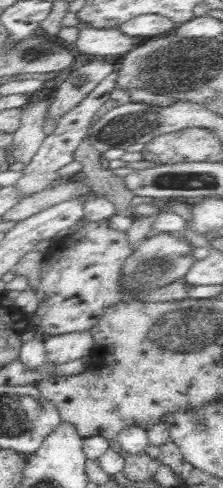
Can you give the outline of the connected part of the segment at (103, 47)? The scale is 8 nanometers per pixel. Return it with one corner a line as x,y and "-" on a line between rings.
77,25
79,38
74,42
74,50
79,56
87,55
99,59
107,55
123,55
140,46
144,39
128,37
118,29
96,29

